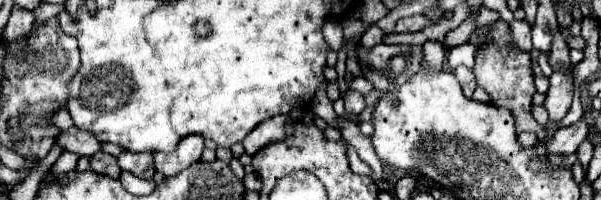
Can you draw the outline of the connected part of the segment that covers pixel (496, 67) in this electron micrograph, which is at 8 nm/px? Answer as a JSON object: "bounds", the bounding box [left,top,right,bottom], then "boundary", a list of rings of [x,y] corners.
{"bounds":[472,20,548,140],"boundary":[[[498,20],[492,26],[490,32],[490,42],[486,42],[482,48],[478,48],[476,52],[476,64],[472,68],[476,82],[480,88],[484,88],[490,98],[492,104],[498,108],[508,108],[514,116],[516,122],[516,132],[534,132],[538,134],[540,140],[548,138],[546,128],[542,128],[530,114],[530,106],[532,106],[532,96],[536,92],[534,88],[534,78],[532,78],[532,68],[530,68],[530,54],[524,50],[518,50],[510,44],[510,26],[504,20]]]}

